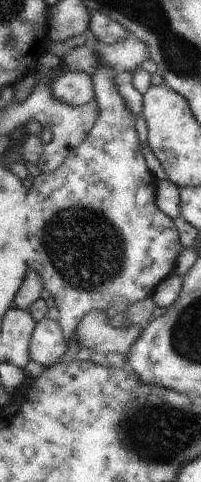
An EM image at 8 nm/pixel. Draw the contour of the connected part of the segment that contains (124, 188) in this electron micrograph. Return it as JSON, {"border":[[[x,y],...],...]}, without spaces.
{"border":[[[110,65],[107,67],[98,67],[98,71],[92,78],[95,99],[98,100],[99,105],[98,119],[96,120],[95,126],[90,130],[85,140],[67,155],[67,158],[65,158],[59,168],[56,168],[53,172],[47,173],[46,175],[38,175],[37,178],[33,180],[33,186],[31,186],[31,190],[29,190],[27,228],[31,228],[31,254],[29,254],[27,262],[29,262],[29,268],[33,268],[35,272],[41,275],[44,288],[51,292],[56,307],[60,311],[60,319],[58,321],[67,334],[69,334],[71,330],[74,330],[76,324],[82,319],[82,316],[85,316],[91,309],[101,309],[103,311],[110,306],[125,309],[133,303],[149,298],[157,288],[157,285],[173,272],[177,255],[183,248],[179,240],[176,226],[174,225],[175,220],[169,218],[169,216],[163,214],[163,212],[157,208],[157,181],[154,174],[147,167],[145,157],[143,157],[143,153],[141,153],[142,148],[139,145],[139,140],[137,139],[137,133],[135,131],[137,116],[131,113],[129,108],[123,103],[119,94],[117,94],[116,86],[113,84],[114,76]]]}

